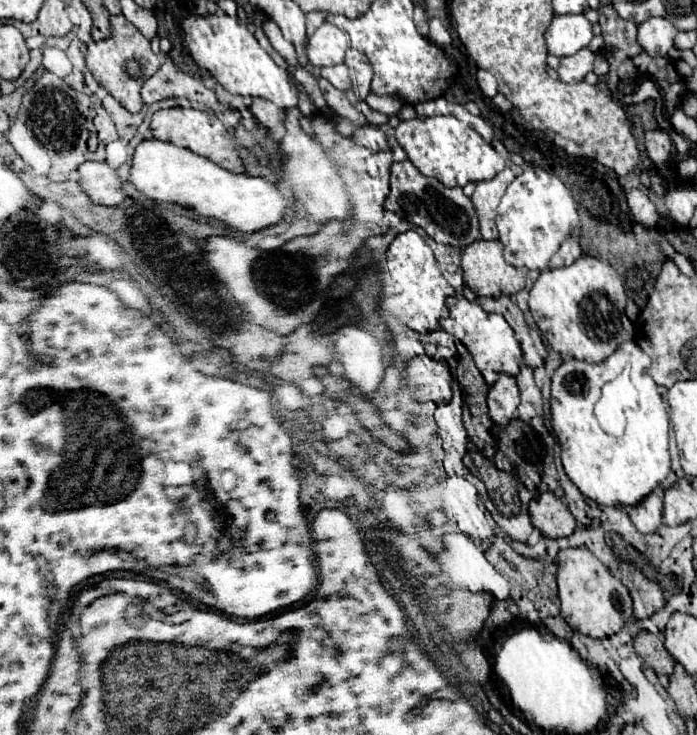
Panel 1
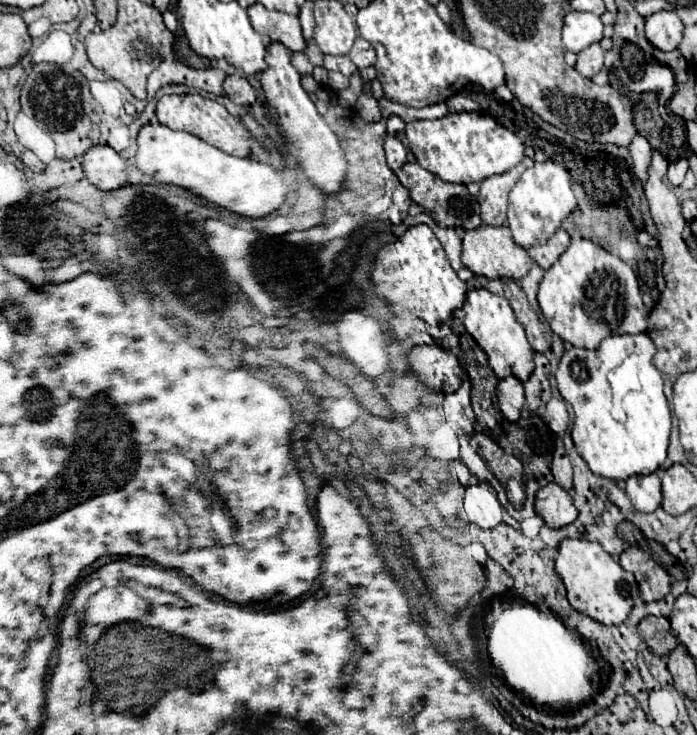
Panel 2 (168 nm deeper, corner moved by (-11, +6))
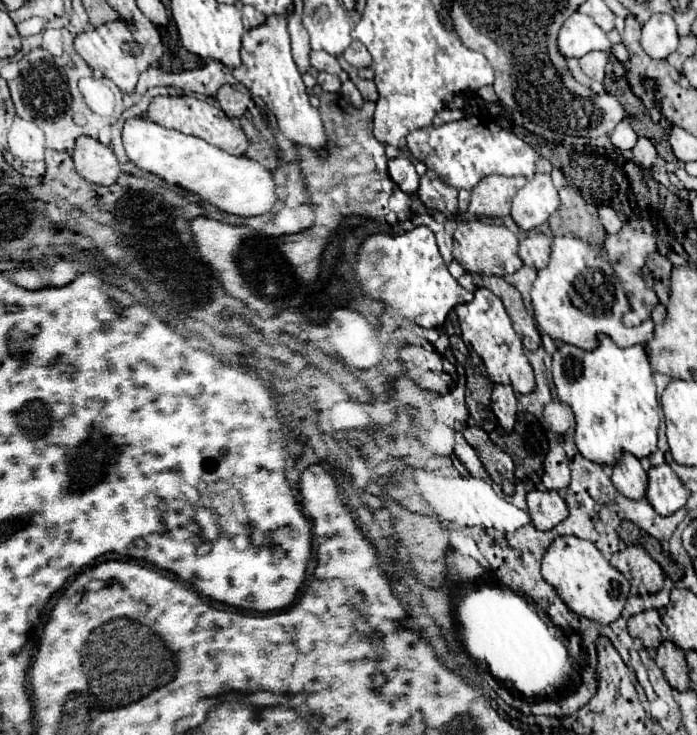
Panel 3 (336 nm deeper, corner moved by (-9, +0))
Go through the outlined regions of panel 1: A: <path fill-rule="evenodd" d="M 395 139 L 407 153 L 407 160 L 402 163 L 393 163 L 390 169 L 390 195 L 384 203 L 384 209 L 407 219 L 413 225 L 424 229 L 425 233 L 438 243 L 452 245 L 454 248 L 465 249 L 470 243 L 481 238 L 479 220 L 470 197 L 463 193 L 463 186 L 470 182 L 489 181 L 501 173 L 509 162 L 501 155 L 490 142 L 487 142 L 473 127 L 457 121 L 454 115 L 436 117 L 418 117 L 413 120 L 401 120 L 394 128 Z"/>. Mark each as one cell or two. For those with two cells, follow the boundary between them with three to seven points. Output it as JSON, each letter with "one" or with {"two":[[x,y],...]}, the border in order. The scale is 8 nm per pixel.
{"A":{"two":[[407,160],[426,176],[432,176],[446,186],[459,186],[461,188]]}}

